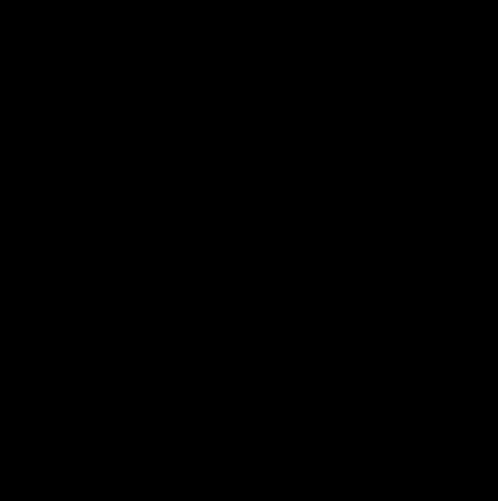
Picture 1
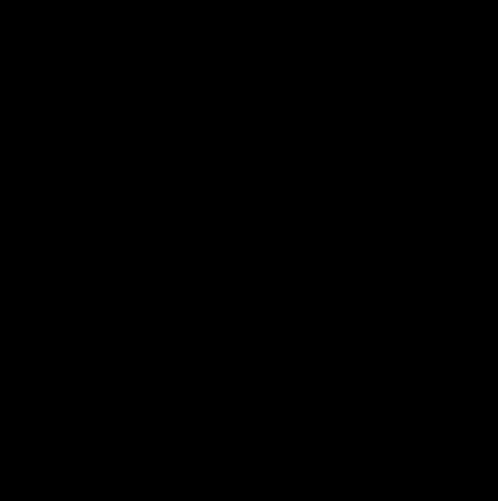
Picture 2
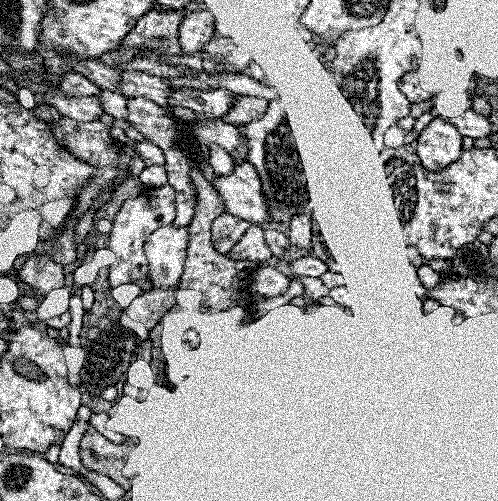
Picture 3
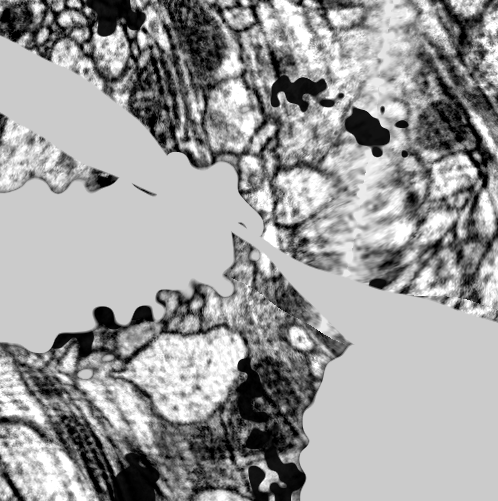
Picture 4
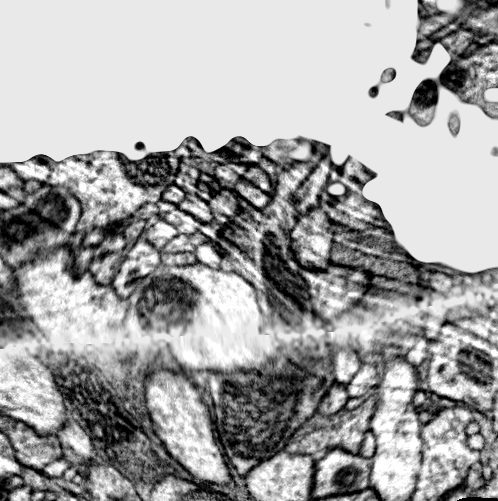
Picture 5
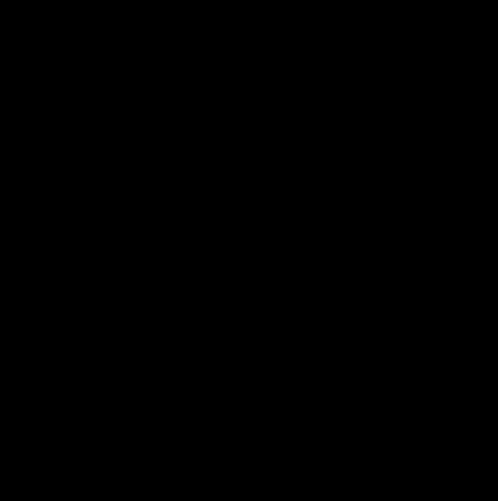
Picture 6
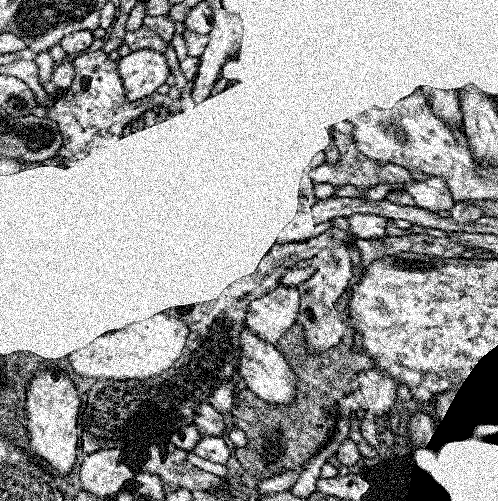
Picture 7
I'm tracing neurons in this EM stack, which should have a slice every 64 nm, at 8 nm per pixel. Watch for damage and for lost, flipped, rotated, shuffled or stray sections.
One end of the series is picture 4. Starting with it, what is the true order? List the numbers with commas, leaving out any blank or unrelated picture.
4, 3, 7, 5

